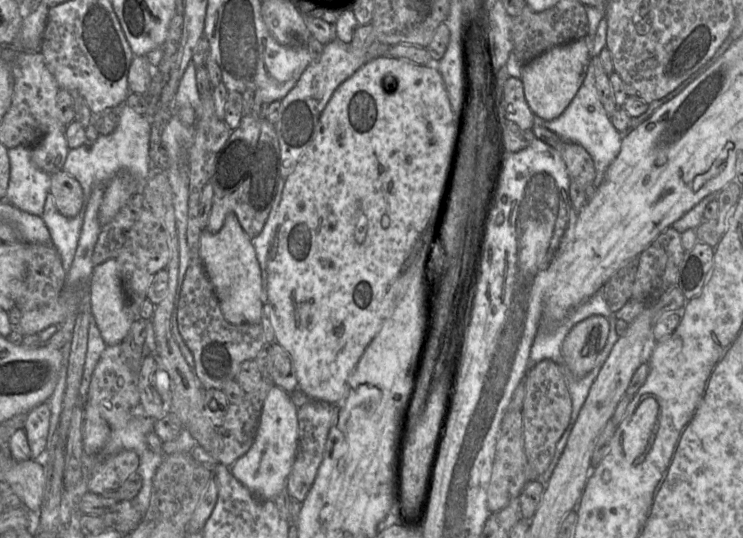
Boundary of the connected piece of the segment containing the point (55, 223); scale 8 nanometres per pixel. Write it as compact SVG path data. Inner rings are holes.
M52 194L47 195L41 216L50 233L53 245L57 249L65 273L69 272L77 249L86 205L83 204L75 217L65 217L57 209Z

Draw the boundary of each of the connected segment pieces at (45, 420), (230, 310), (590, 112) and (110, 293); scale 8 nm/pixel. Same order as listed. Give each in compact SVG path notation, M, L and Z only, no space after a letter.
M43 402L25 414L22 428L25 430L31 450L31 459L43 460L47 448L50 408Z
M229 213L224 225L217 233L204 229L200 235L199 255L207 275L217 294L225 320L233 325L242 323L260 323L262 320L262 276L259 262L251 239L244 232L235 213Z
M590 61L585 79L581 87L579 88L578 92L576 93L576 95L574 96L573 100L566 108L566 110L559 117L548 121L534 115L534 119L536 125L543 126L549 129L550 131L556 133L561 138L567 141L578 143L587 150L587 152L591 155L594 161L594 166L596 171L595 179L592 184L596 186L598 189L598 187L600 186L600 184L604 179L608 167L616 159L616 157L618 156L621 150L623 134L618 132L615 129L615 127L612 125L610 121L610 115L606 112L599 99L598 92L596 89L596 84L595 84L594 66L592 62Z
M108 259L94 267L87 285L87 292L90 297L91 314L103 341L107 346L120 344L126 338L136 318L130 311L123 294L116 259Z

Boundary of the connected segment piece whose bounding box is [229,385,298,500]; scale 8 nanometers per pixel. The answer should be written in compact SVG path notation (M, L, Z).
M274 385L262 408L260 422L251 448L229 468L233 476L256 496L273 500L286 491L298 447L298 408L290 393Z

